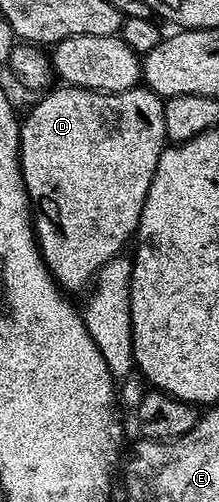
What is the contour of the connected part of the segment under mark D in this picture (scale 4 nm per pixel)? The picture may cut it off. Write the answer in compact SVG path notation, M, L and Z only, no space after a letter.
M58 86L47 91L46 96L30 113L26 120L21 121L20 135L22 146L22 174L26 182L26 192L30 195L30 203L34 209L32 212L34 235L38 242L38 249L42 255L42 261L48 266L48 270L54 275L54 281L59 288L67 293L75 294L81 288L89 289L93 285L98 271L114 256L123 251L126 243L131 243L132 237L137 233L140 214L144 210L144 202L148 198L148 186L152 186L152 178L156 174L156 166L160 162L160 154L168 147L166 131L164 130L164 100L157 96L151 88L139 86L129 88L123 92L93 92L87 88L71 88Z

